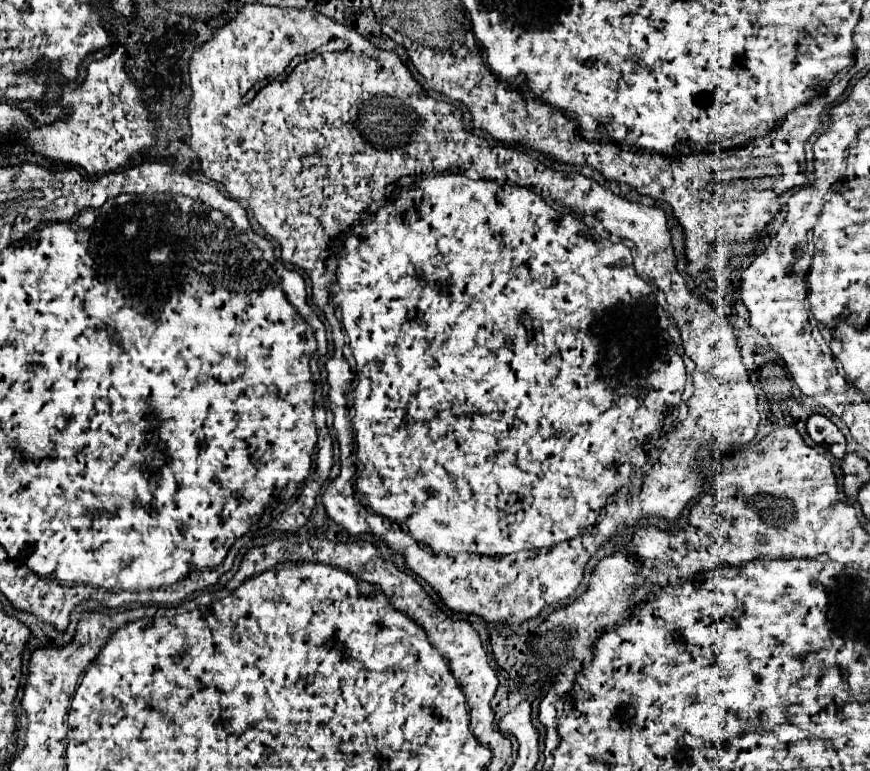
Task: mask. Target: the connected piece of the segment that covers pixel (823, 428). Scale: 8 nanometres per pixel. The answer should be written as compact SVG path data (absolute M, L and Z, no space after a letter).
M815 413L809 417L807 421L807 433L811 435L811 439L817 443L817 445L823 445L827 451L831 451L837 459L843 459L845 453L847 453L847 443L845 443L845 437L843 433L823 415Z

